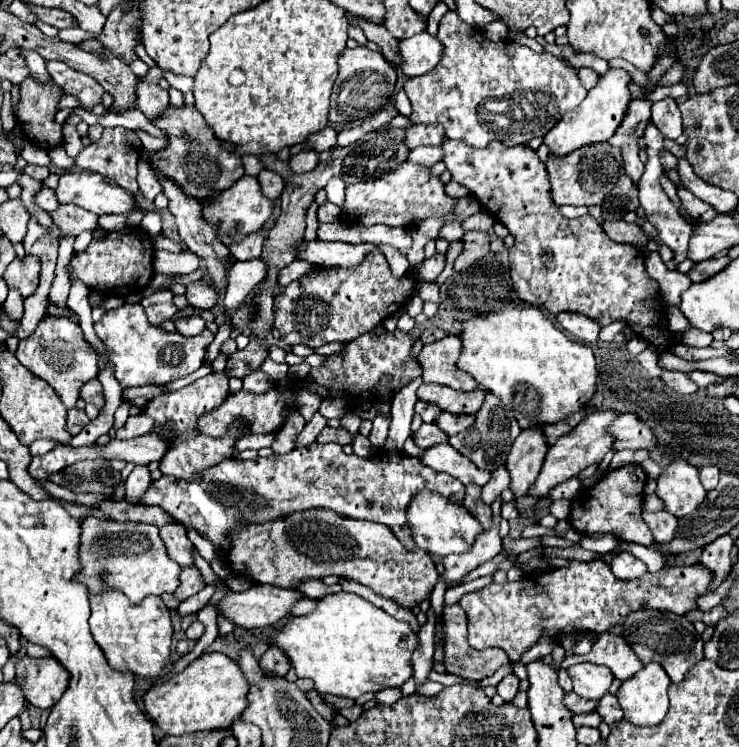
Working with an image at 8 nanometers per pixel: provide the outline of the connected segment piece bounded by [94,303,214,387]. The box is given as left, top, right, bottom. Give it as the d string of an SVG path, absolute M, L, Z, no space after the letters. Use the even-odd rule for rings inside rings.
M124 303L122 307L106 311L104 317L94 323L94 331L106 343L114 375L122 387L164 385L186 377L204 365L204 351L214 341L214 333L208 329L194 337L184 337L150 325L140 303Z

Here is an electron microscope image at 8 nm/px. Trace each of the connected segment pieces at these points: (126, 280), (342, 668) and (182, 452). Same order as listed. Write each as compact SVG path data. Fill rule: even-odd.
M122 229L108 233L102 239L92 239L86 251L78 251L72 255L68 263L68 275L72 279L80 279L90 291L100 295L130 295L140 293L152 279L152 257L154 247L152 239L140 229Z
M344 591L322 597L316 611L312 611L310 615L292 617L276 635L272 635L270 641L288 655L292 667L300 677L308 677L314 681L318 693L330 693L348 699L358 699L360 695L378 693L388 687L402 687L402 683L414 675L412 655L418 647L418 635L406 621L398 621L366 599Z
M210 373L210 375L194 381L188 387L182 387L172 393L164 393L144 405L144 413L150 419L154 419L152 433L162 433L162 437L176 439L176 441L170 441L170 449L166 451L166 457L160 461L162 475L188 479L188 477L194 477L194 473L200 473L204 469L210 469L210 467L222 463L224 459L234 457L232 453L234 453L236 441L250 433L250 425L246 425L244 419L234 419L224 437L212 439L212 437L198 433L200 417L210 413L210 409L216 409L218 405L222 405L222 401L226 401L228 395L230 395L228 375L226 373Z

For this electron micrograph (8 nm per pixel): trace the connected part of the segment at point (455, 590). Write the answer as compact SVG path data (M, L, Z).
M484 576L458 586L456 585L448 588L444 596L444 606L458 603L461 599L461 596L464 594L481 589L491 582L493 582L493 576Z

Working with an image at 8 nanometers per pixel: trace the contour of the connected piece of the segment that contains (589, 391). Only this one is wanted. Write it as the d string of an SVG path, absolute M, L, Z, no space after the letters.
M536 307L502 309L502 311L482 315L482 317L472 317L464 321L460 339L462 339L462 355L456 365L462 371L468 371L482 389L488 389L494 395L498 395L502 403L514 413L522 429L558 423L566 419L570 413L578 413L586 409L592 397L596 395L598 369L596 369L596 359L594 359L592 349L564 335Z

